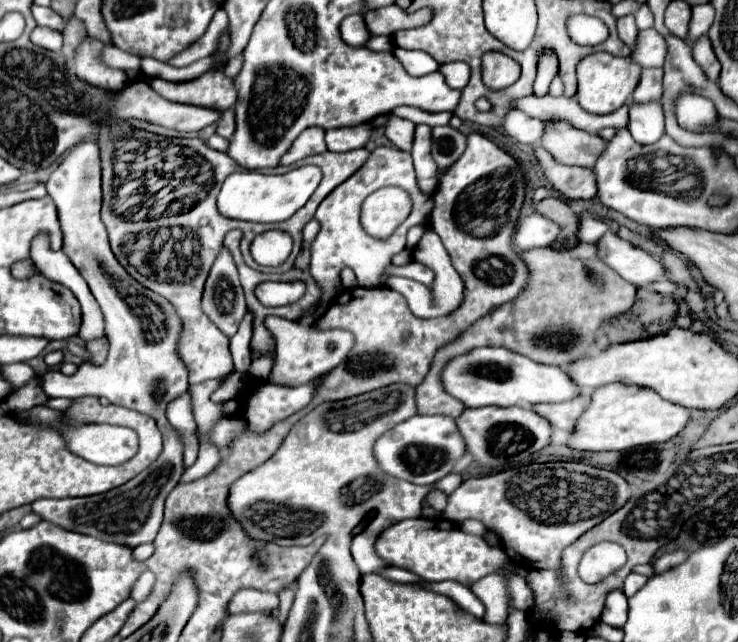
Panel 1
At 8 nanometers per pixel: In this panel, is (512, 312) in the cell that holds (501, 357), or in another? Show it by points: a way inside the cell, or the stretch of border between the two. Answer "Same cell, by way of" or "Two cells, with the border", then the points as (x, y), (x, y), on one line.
Two cells, with the border (447, 364), (452, 358), (464, 355), (474, 348), (497, 346), (508, 348), (508, 350), (527, 356), (536, 362), (556, 366)

